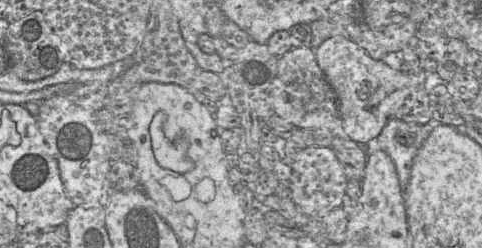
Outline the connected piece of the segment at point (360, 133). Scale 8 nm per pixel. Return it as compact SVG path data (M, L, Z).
M343 36L326 39L314 50L317 64L334 91L339 107L341 132L356 143L376 139L387 121L394 116L400 101L423 86L424 77L403 73L371 58L365 50Z

